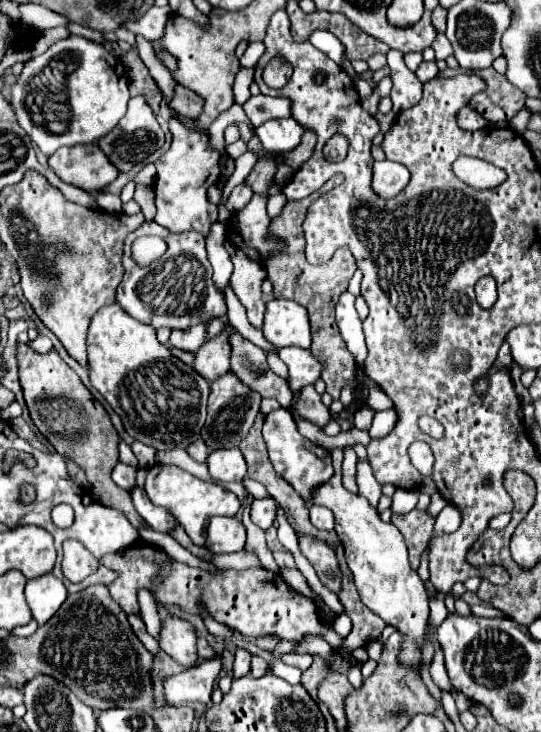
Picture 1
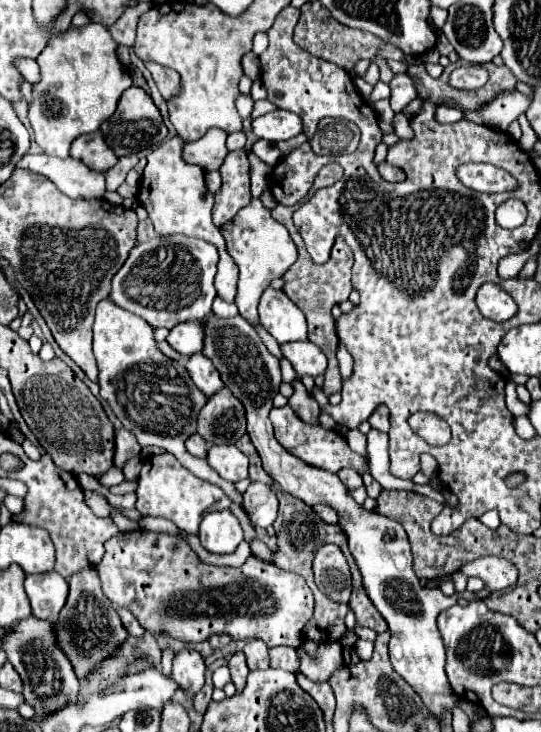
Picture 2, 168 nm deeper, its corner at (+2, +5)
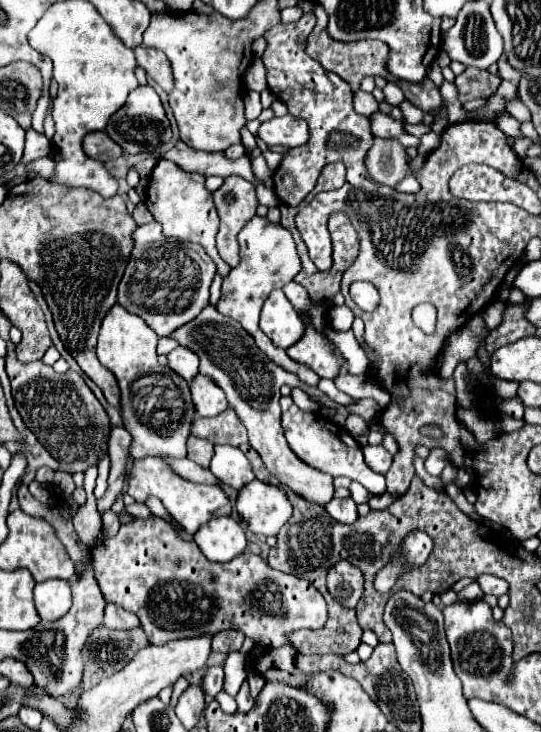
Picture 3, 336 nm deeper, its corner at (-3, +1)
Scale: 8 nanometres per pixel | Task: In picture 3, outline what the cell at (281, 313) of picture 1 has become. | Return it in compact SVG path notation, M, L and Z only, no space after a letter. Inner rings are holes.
M274 290L264 302L260 314L260 328L268 338L272 338L276 346L284 350L298 342L304 334L304 322L300 320L300 314L288 302L282 290Z

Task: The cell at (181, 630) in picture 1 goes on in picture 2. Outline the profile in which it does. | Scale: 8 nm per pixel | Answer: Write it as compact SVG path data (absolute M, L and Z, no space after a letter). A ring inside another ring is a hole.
M183 648L175 654L173 658L173 670L171 670L171 678L175 678L175 682L179 682L179 686L191 694L197 694L203 686L203 672L205 672L205 664L203 664L203 656L193 650L193 648Z

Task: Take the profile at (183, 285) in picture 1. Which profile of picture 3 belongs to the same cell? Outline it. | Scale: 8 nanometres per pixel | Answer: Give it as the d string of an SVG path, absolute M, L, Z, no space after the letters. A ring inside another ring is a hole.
M158 222L138 226L134 230L132 238L134 238L134 248L132 248L132 256L128 260L126 272L122 276L122 282L118 286L118 304L124 306L128 312L140 316L158 336L170 336L176 328L180 328L186 322L190 322L192 318L196 318L200 314L200 310L204 306L208 306L208 298L210 298L208 288L216 274L216 266L198 244L164 238Z

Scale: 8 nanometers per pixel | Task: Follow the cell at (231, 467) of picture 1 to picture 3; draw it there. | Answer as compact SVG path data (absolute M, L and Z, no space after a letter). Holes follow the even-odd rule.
M216 446L214 458L210 464L210 472L230 488L240 490L242 486L250 484L254 480L252 466L244 452L234 446Z

